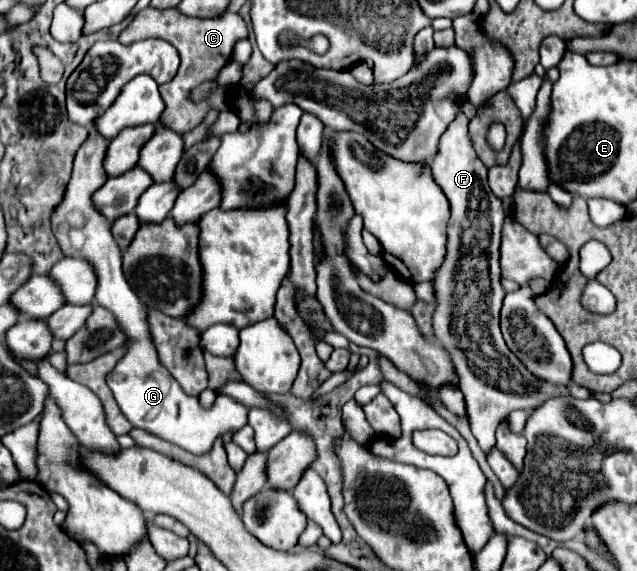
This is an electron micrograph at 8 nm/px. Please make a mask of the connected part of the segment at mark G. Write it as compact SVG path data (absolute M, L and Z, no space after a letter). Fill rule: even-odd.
M92 128L84 144L78 148L74 158L72 180L62 200L64 204L56 206L56 210L52 212L52 232L66 256L84 258L94 266L98 274L98 290L94 300L98 306L114 312L120 328L128 336L126 342L128 352L108 374L108 386L122 414L132 422L134 428L148 430L172 444L178 444L180 448L192 454L204 454L212 448L218 436L240 430L248 420L249 409L224 394L218 394L212 408L202 408L198 398L184 394L184 390L172 378L172 374L160 364L148 332L148 322L146 322L148 308L132 292L122 274L122 252L110 232L112 224L104 220L104 216L100 216L96 208L92 208L92 192L96 192L96 188L102 188L104 180L108 180L108 174L102 164L108 144L110 142L104 140L104 136L96 132L96 128Z

